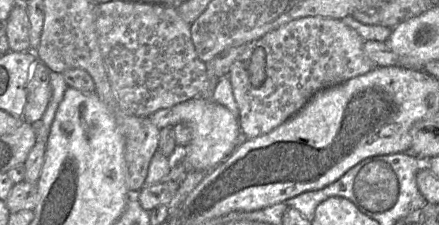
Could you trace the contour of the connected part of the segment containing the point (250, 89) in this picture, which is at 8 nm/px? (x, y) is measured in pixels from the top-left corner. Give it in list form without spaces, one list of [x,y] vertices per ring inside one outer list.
[[[304,17],[248,44],[227,75],[239,111],[241,140],[270,132],[296,114],[318,91],[374,69],[375,64],[364,54],[364,42],[341,20]]]

